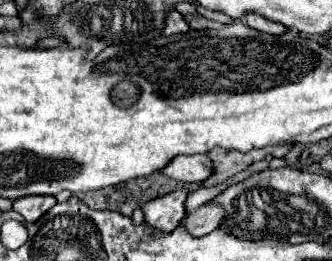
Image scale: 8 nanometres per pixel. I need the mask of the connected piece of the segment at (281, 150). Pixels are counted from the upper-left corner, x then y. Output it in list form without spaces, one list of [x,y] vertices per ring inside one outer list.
[[[284,145],[284,147],[264,147],[264,149],[252,149],[248,153],[240,153],[240,151],[224,151],[220,147],[216,147],[212,153],[208,153],[208,157],[212,159],[216,173],[204,183],[206,187],[222,183],[224,179],[236,175],[238,171],[244,171],[248,165],[252,165],[254,161],[260,161],[268,155],[272,157],[284,157],[292,147]]]

